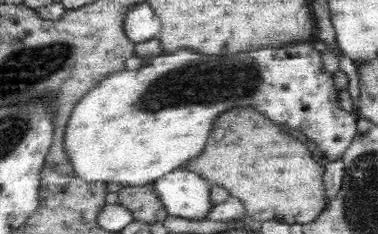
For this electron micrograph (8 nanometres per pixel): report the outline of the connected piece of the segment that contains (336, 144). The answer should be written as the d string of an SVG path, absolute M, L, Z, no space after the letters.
M311 42L286 45L280 48L262 48L256 52L240 52L240 54L230 54L230 56L202 56L202 54L194 54L190 50L178 50L178 52L165 53L149 59L149 63L142 65L139 69L124 69L120 72L114 72L104 77L100 83L92 88L74 108L71 118L68 120L67 128L64 134L64 150L65 156L71 162L72 171L76 177L92 183L116 182L123 187L144 186L159 179L160 176L167 175L168 172L176 171L184 168L186 164L203 152L208 134L213 130L212 122L216 116L236 108L236 106L252 107L254 111L260 112L267 120L276 125L282 125L285 129L293 134L302 133L306 136L308 142L313 142L324 153L325 164L330 162L338 162L343 158L344 152L350 146L352 138L357 132L357 120L353 116L342 110L339 102L339 90L334 86L334 74L324 68L320 59L319 49L312 47Z

